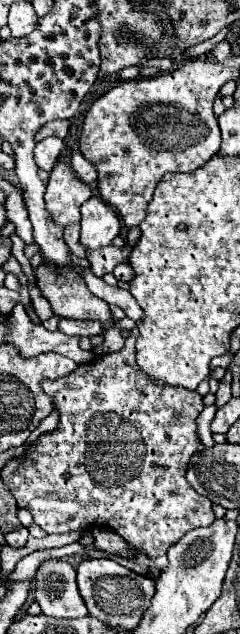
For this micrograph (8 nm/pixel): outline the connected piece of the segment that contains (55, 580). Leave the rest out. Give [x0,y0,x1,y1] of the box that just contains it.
[34,558,88,618]

